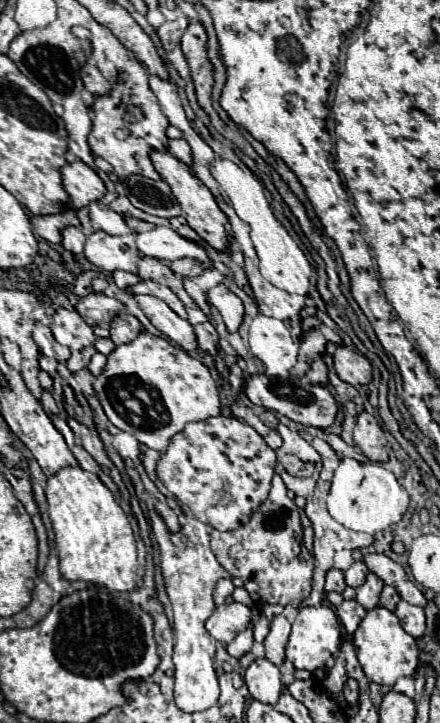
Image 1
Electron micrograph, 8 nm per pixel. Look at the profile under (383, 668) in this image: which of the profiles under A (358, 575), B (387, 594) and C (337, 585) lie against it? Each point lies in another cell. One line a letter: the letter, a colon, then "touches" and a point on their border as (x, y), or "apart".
A: apart
B: touches (386, 607)
C: apart

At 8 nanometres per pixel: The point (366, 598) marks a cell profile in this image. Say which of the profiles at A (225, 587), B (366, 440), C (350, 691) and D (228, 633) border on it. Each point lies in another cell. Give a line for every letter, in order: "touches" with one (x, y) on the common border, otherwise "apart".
A: apart
B: apart
C: apart
D: apart

